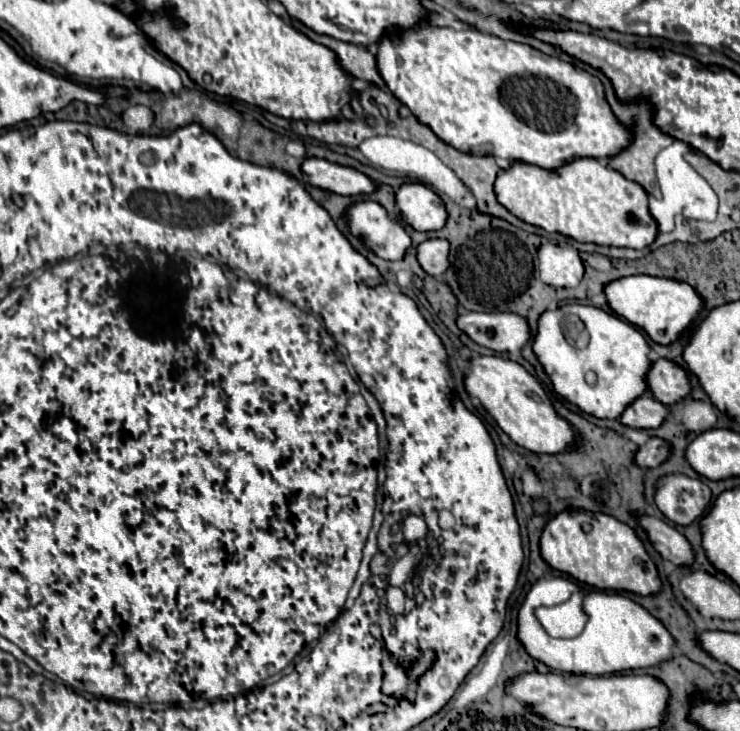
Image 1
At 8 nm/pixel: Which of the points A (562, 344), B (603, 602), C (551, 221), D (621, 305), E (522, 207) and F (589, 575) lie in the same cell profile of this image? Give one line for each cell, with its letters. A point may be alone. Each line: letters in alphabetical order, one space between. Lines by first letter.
A
B
C E
D
F

